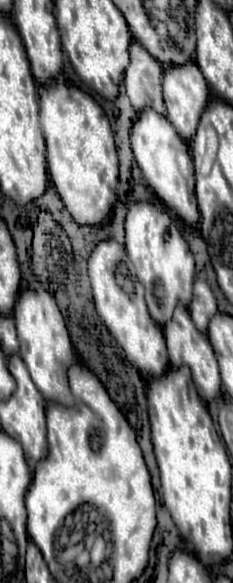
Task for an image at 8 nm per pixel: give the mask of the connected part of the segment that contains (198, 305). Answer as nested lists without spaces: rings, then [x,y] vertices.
[[[195,280],[195,288],[193,288],[193,300],[189,304],[189,312],[191,318],[195,322],[195,326],[205,332],[207,330],[207,322],[209,318],[217,312],[217,302],[215,296],[211,292],[211,286],[205,280]]]

